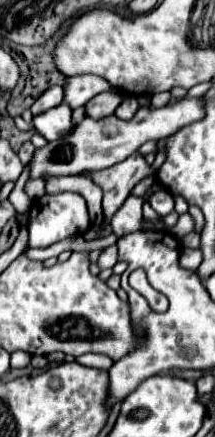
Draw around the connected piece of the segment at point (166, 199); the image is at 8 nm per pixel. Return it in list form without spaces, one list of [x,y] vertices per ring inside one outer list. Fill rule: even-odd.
[[[155,190],[155,192],[147,198],[147,202],[151,204],[151,208],[153,208],[159,216],[167,216],[167,214],[171,214],[171,212],[175,210],[175,200],[173,200],[173,196],[171,196],[167,190]]]

